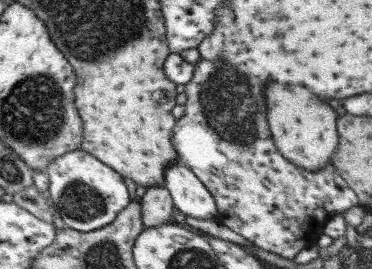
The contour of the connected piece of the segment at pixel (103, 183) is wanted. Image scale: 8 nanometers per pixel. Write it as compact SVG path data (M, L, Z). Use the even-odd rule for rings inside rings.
M71 150L55 158L45 171L50 183L49 202L67 228L83 233L101 229L109 225L131 201L123 176L85 150Z

